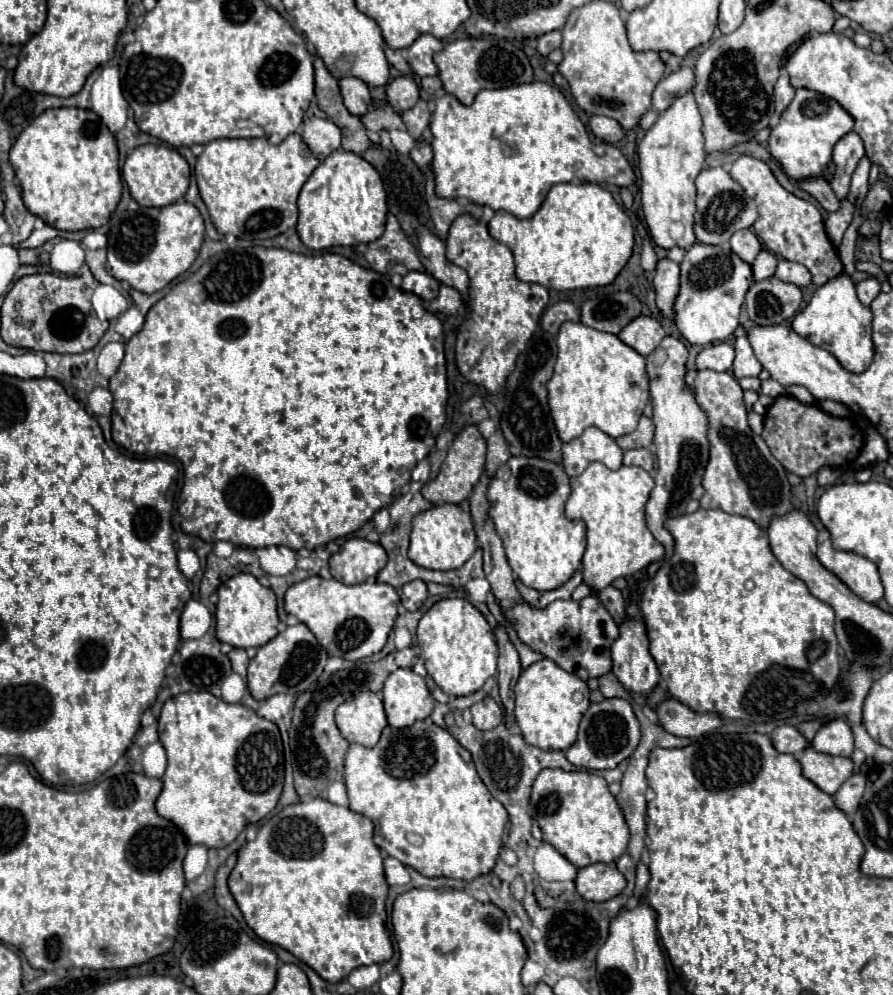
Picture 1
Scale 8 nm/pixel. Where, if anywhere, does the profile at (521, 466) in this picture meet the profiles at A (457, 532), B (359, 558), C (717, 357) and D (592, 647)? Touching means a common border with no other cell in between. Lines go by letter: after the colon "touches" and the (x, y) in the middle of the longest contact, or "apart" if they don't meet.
A: apart
B: apart
C: apart
D: touches (497, 532)

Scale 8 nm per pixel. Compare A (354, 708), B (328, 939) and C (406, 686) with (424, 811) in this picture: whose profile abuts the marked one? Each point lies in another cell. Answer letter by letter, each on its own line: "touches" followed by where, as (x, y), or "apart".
A: touches (375, 743)
B: touches (373, 826)
C: touches (407, 726)

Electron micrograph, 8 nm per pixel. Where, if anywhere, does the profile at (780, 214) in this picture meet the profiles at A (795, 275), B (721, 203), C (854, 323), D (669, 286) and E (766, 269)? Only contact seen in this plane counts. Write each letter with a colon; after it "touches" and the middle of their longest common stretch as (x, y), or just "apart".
A: touches (799, 264)
B: touches (745, 194)
C: touches (831, 278)
D: apart
E: touches (771, 252)

